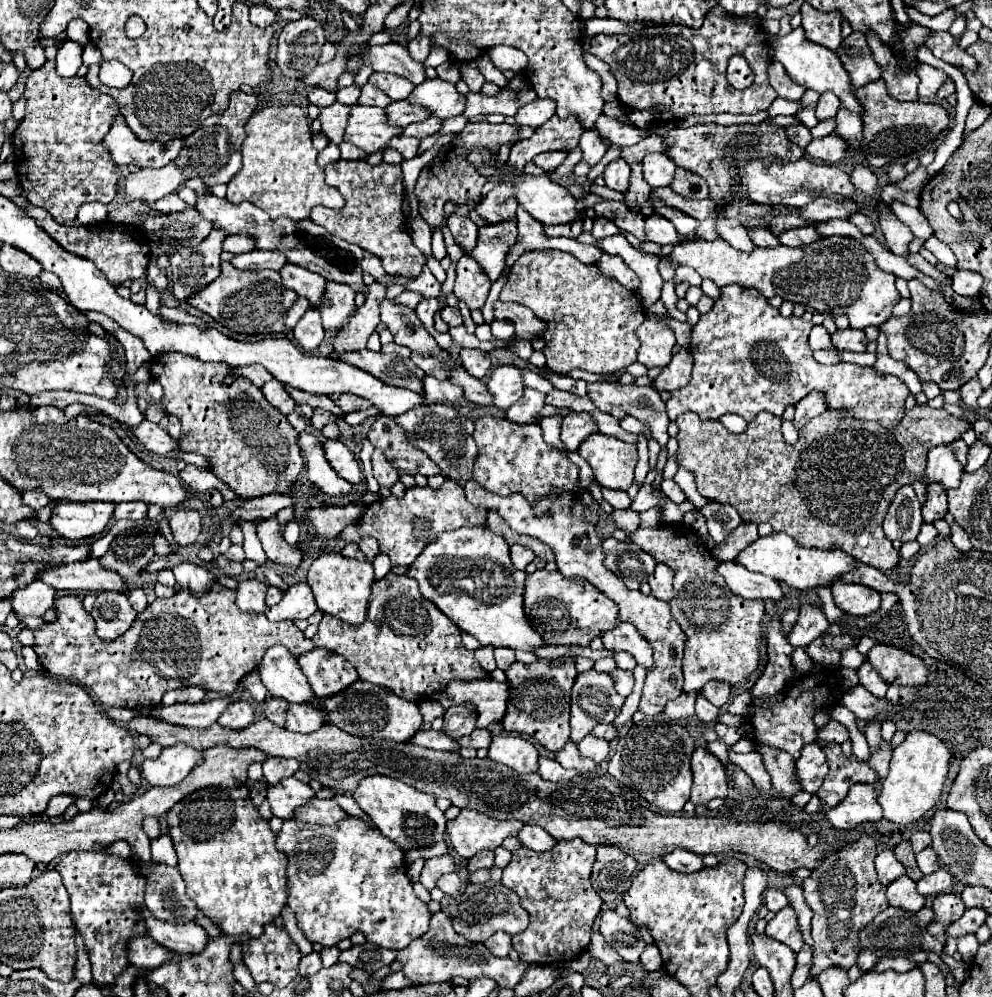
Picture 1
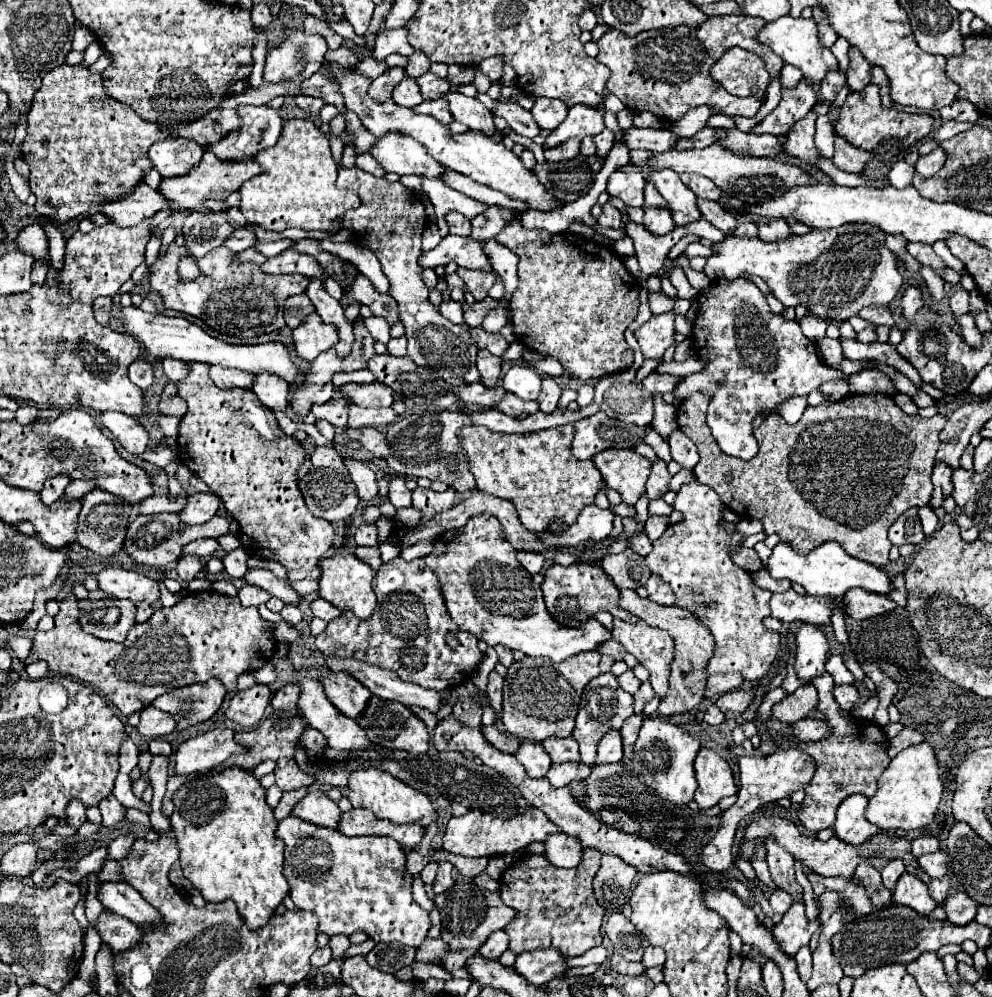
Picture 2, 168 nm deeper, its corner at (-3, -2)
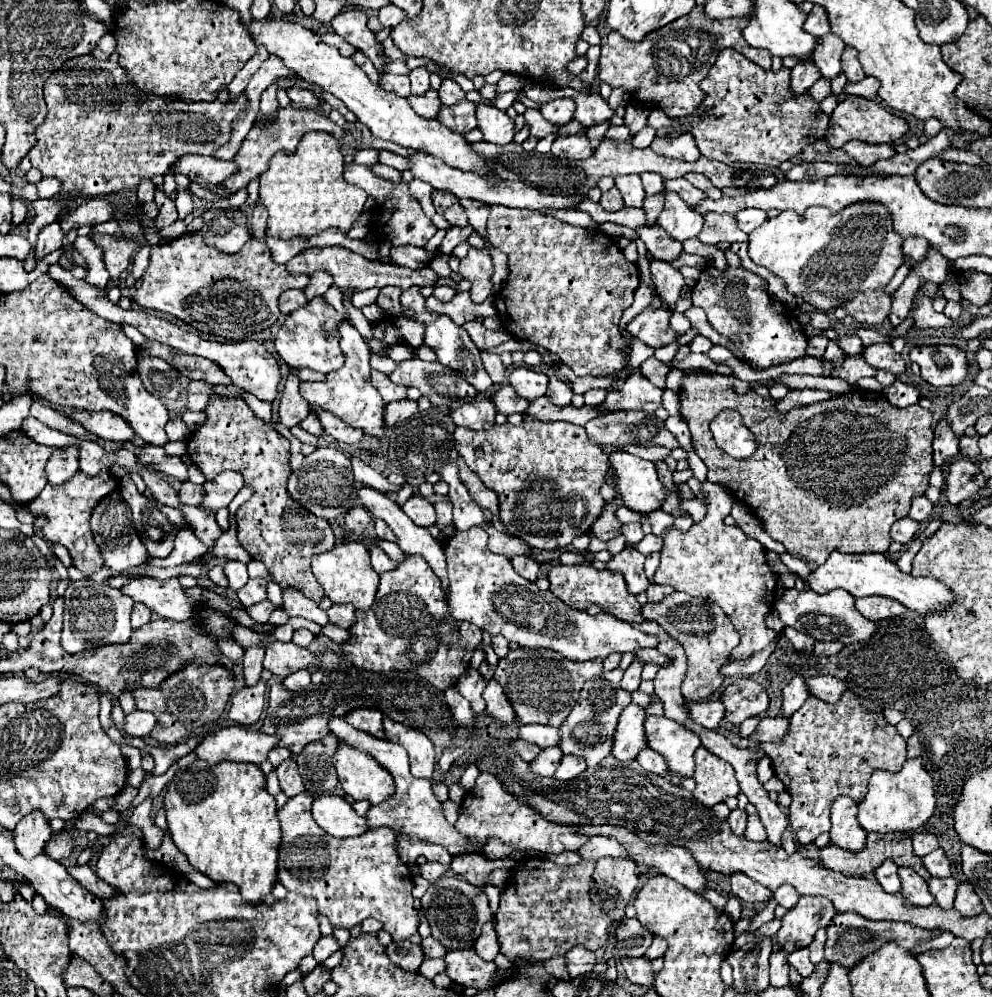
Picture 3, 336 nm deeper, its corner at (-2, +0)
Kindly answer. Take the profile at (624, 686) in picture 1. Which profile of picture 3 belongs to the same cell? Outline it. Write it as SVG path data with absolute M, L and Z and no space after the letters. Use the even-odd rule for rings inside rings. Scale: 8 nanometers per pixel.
M634 660L626 670L624 670L624 678L622 678L622 682L620 682L620 686L624 688L624 690L628 690L628 692L634 692L634 690L638 690L638 686L640 686L640 672L642 672L642 662L638 662L638 660Z

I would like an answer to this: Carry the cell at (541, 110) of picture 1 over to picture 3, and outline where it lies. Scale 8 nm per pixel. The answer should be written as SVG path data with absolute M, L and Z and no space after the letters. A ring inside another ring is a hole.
M558 98L558 100L550 100L546 104L542 104L540 112L546 120L550 120L552 124L566 124L572 120L574 114L574 100L568 98Z

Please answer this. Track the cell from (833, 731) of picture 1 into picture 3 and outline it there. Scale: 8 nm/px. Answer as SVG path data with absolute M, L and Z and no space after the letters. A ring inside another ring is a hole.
M762 718L754 738L758 742L774 742L774 740L782 740L782 736L786 736L786 732L790 732L790 720L788 718Z

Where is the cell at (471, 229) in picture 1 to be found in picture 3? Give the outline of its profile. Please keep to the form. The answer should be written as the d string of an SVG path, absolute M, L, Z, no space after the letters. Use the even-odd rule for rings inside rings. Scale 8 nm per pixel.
M460 206L448 208L448 210L444 212L444 216L446 216L446 220L450 222L450 226L466 226L466 224L468 224L466 214L464 214L464 210L462 210Z

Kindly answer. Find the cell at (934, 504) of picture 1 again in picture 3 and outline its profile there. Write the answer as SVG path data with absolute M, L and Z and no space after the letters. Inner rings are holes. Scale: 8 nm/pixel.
M942 418L934 430L932 448L934 448L934 464L940 468L944 468L948 460L952 460L958 454L958 438L950 432L946 418Z

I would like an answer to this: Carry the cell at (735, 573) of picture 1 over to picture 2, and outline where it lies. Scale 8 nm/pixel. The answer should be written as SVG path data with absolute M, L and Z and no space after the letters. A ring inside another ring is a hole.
M787 590L771 596L771 616L781 622L805 622L813 626L831 626L833 610L845 610L845 600L835 596L809 596Z

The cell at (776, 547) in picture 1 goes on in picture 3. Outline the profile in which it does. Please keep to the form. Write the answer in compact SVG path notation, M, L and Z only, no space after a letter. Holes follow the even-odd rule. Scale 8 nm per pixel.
M834 550L822 566L816 566L816 570L812 570L808 574L806 584L810 586L810 590L814 590L818 594L826 594L834 588L844 588L856 598L886 596L886 598L898 600L900 604L904 604L910 610L916 610L918 614L942 610L954 600L952 592L942 582L938 582L930 576L914 578L910 574L902 574L900 568L892 560L888 560L884 554L842 554L842 552Z

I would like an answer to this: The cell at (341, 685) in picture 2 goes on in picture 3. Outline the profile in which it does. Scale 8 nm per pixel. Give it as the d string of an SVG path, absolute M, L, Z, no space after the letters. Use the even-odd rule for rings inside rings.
M356 708L354 712L348 712L346 722L352 724L354 728L368 732L376 738L384 738L384 730L382 730L382 712L378 712L376 708Z

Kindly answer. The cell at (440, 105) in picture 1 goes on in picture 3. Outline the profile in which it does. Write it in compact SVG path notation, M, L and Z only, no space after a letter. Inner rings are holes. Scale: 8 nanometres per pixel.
M476 104L476 120L486 142L492 142L492 144L512 142L514 122L506 116L506 112L498 110L496 106Z

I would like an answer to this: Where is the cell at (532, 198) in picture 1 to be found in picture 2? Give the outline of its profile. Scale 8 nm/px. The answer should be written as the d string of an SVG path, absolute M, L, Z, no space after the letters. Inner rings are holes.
M323 60L321 64L327 72L329 72L329 80L331 82L337 82L339 84L339 90L345 98L345 106L347 110L355 112L361 120L361 124L375 136L375 138L381 138L389 132L397 132L397 134L405 134L405 136L411 136L415 138L417 142L421 142L427 150L427 154L431 158L435 158L441 166L449 168L449 170L455 170L463 176L469 176L471 180L475 180L477 184L483 184L483 186L489 186L493 190L499 190L499 192L505 192L507 196L511 198L519 198L519 200L525 200L531 204L531 208L535 210L555 210L557 208L557 198L551 196L543 184L537 180L537 176L527 170L521 160L509 150L505 148L503 142L493 142L489 140L487 136L483 134L477 134L477 132L467 132L467 134L451 134L449 126L437 122L435 118L431 116L425 116L425 114L417 114L409 108L401 108L395 104L393 98L385 100L385 102L379 102L379 100L373 100L369 98L367 90L369 90L369 84L371 80L361 76L357 70L353 68L343 68L335 62L329 62L329 60Z

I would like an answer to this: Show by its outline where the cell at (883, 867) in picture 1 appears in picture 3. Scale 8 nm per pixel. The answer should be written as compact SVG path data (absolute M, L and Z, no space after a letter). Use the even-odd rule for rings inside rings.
M886 860L882 866L878 866L878 868L874 870L876 880L878 880L878 882L882 884L882 888L884 888L886 892L890 892L890 894L900 892L900 878L898 878L896 870L898 870L898 866L896 866L892 860Z

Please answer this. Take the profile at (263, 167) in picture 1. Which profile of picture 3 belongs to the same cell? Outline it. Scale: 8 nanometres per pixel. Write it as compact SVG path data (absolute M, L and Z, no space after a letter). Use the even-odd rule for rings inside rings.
M306 132L292 154L276 152L270 160L270 168L260 176L258 190L258 200L268 210L266 234L290 240L294 236L316 236L328 228L348 232L364 210L368 196L362 188L350 186L342 178L342 170L340 144L328 132Z

